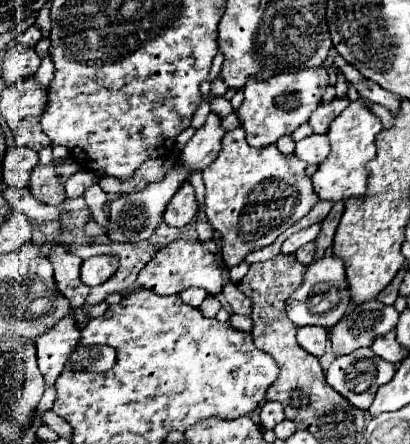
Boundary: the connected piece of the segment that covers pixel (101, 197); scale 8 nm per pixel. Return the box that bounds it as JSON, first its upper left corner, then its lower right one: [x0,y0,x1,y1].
[83,184,107,224]

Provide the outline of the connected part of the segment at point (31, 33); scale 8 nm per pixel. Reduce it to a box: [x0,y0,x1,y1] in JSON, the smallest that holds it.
[17,26,41,50]

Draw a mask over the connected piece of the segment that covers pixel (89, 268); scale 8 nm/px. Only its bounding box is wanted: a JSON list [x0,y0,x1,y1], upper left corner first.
[81,256,117,288]

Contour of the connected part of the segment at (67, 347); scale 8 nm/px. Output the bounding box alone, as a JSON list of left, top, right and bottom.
[37,314,81,386]

